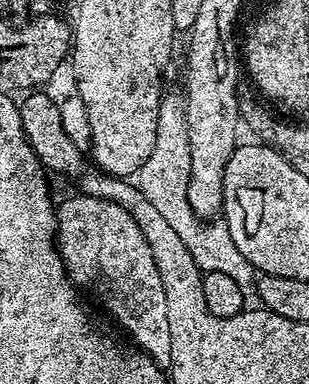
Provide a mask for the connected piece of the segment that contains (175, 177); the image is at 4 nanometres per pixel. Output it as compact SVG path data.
M168 90L164 94L157 113L157 142L149 161L141 165L137 173L137 185L153 201L154 207L165 217L166 223L185 241L185 249L193 253L193 261L200 271L206 273L226 273L244 289L250 288L257 278L255 266L247 260L245 253L237 249L233 237L229 235L226 222L204 221L197 218L187 200L187 190L191 177L191 146L187 140L185 126L185 99L182 94Z

